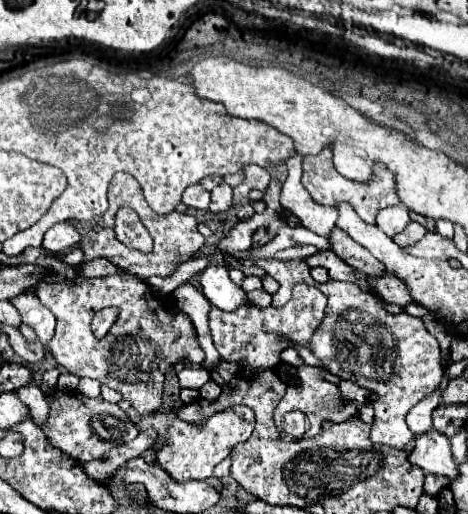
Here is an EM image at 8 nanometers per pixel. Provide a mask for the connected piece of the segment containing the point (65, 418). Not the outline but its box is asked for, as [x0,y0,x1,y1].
[41,389,137,461]

